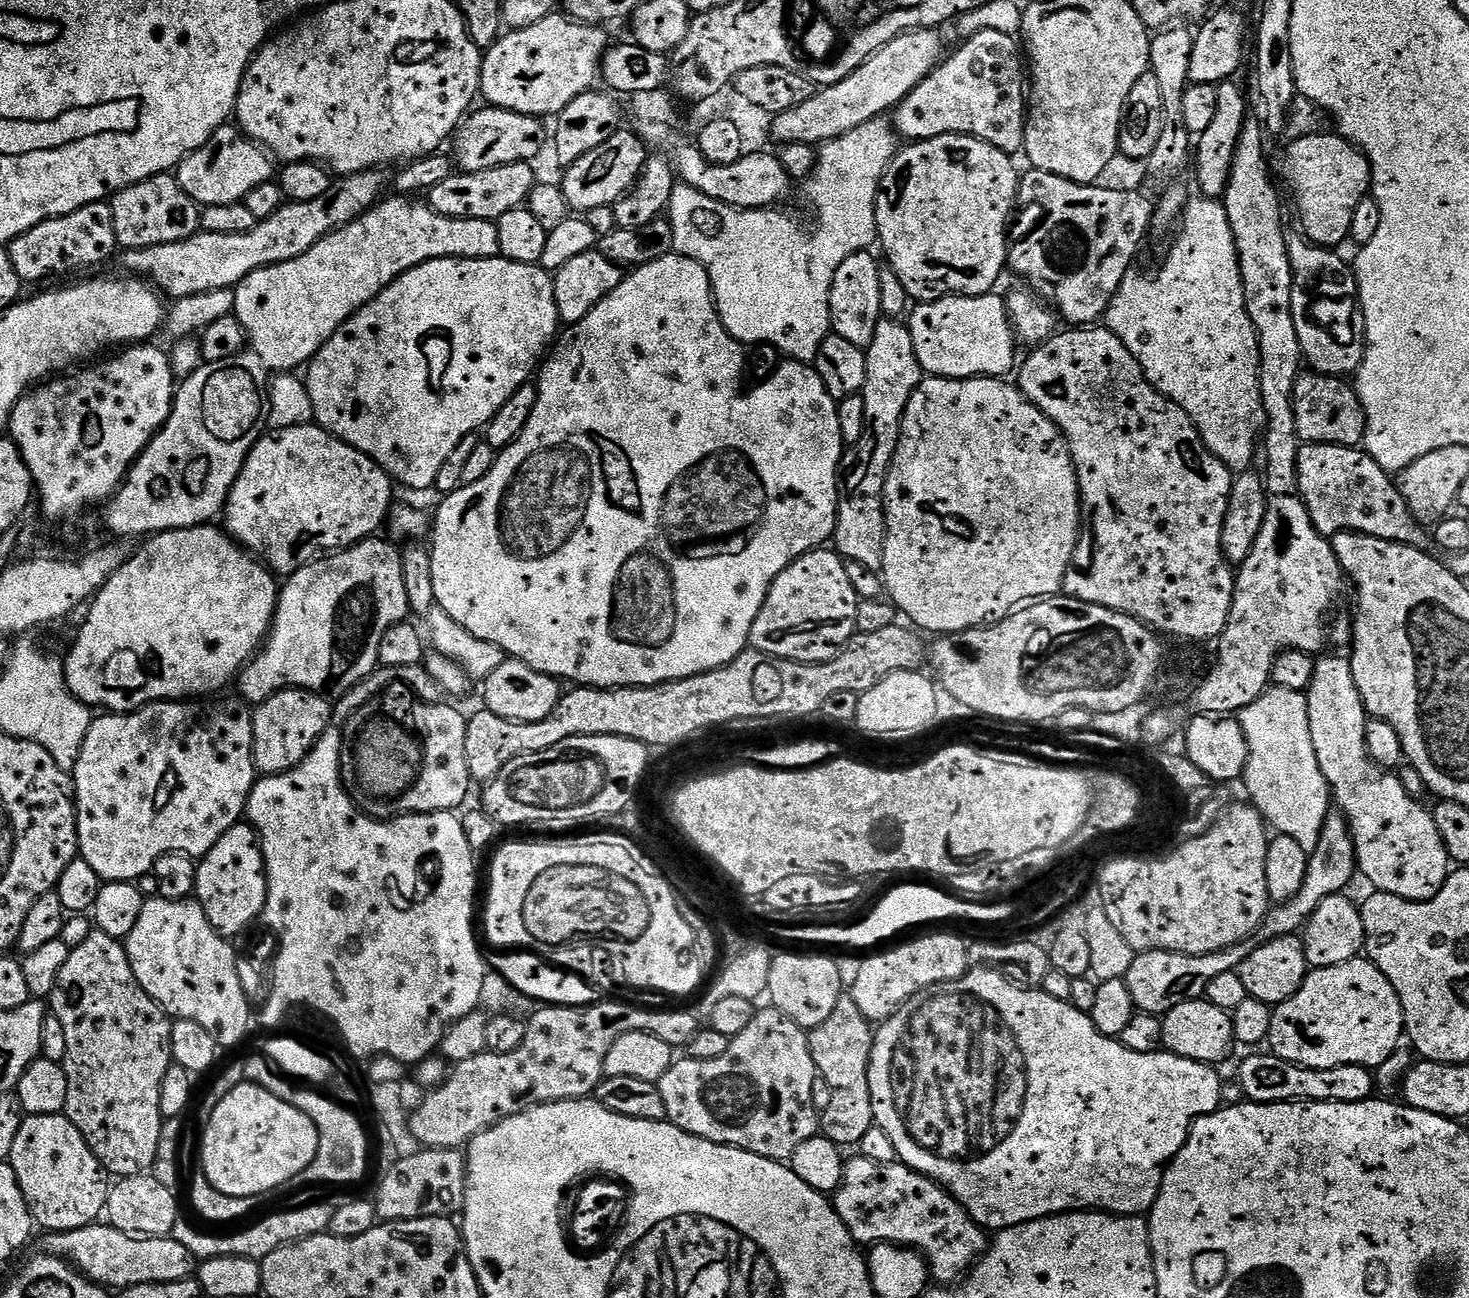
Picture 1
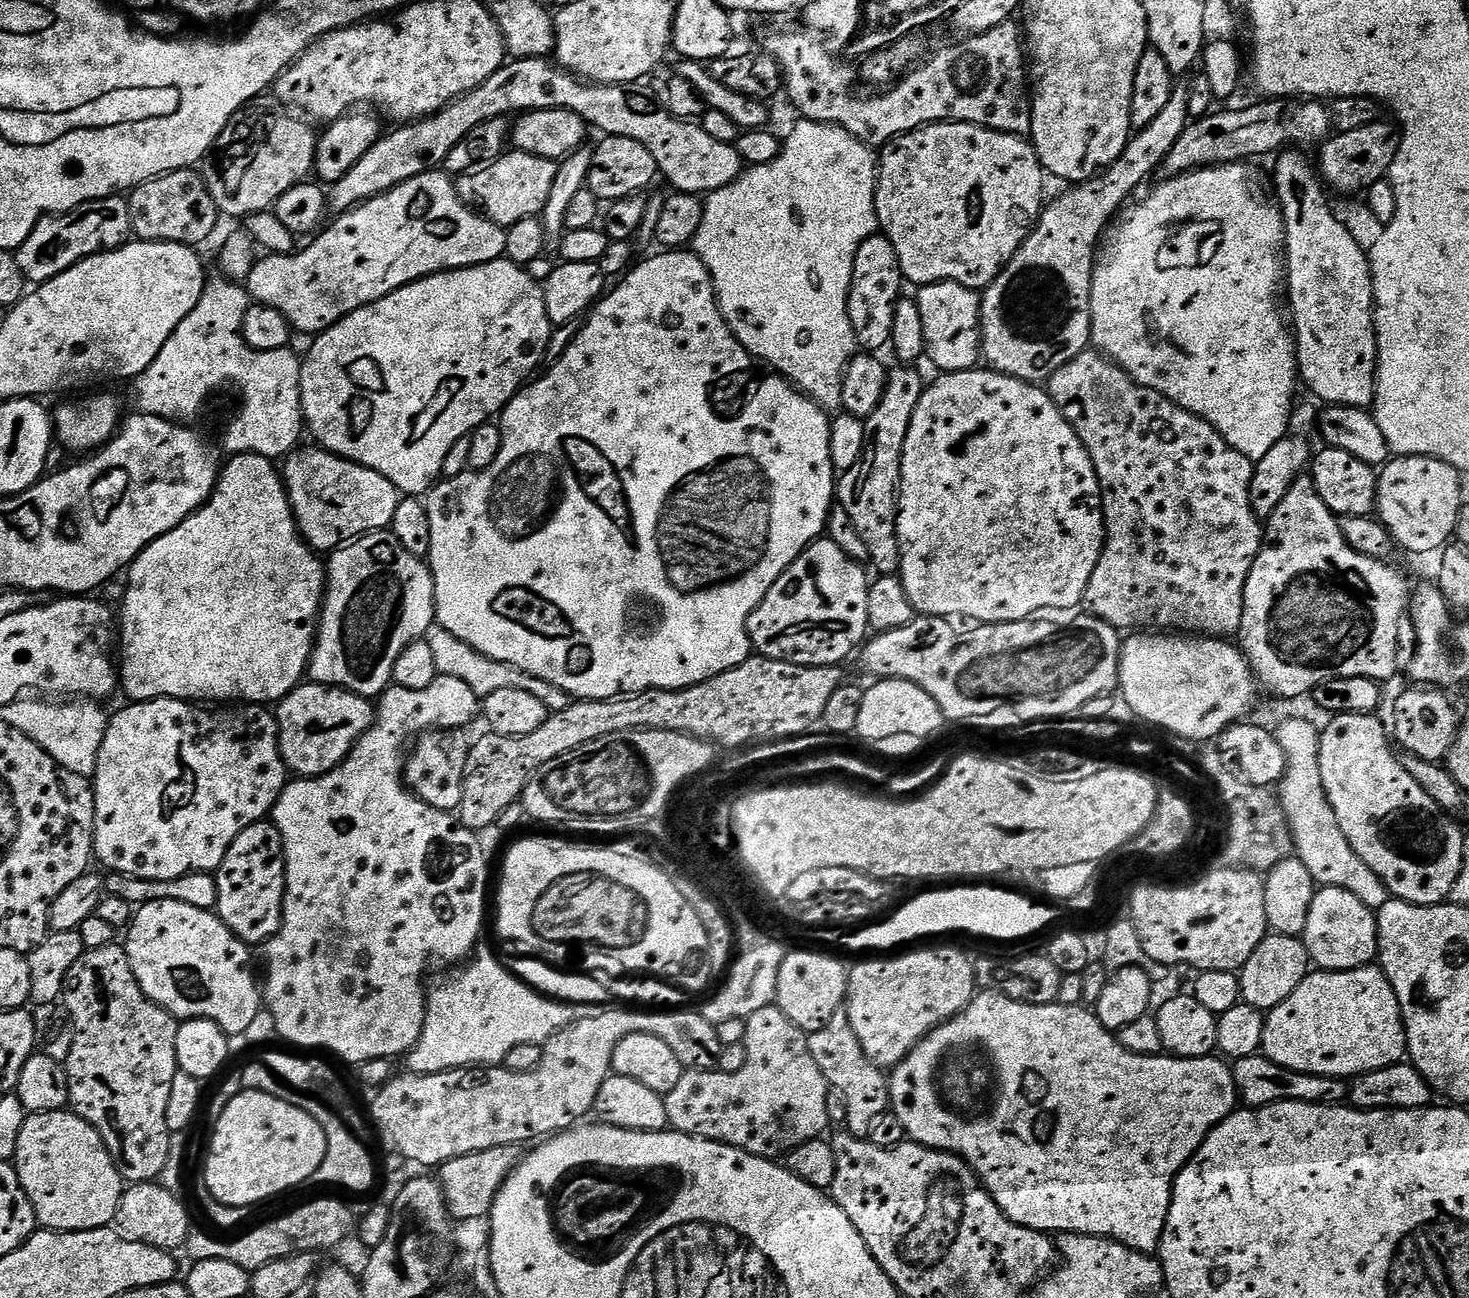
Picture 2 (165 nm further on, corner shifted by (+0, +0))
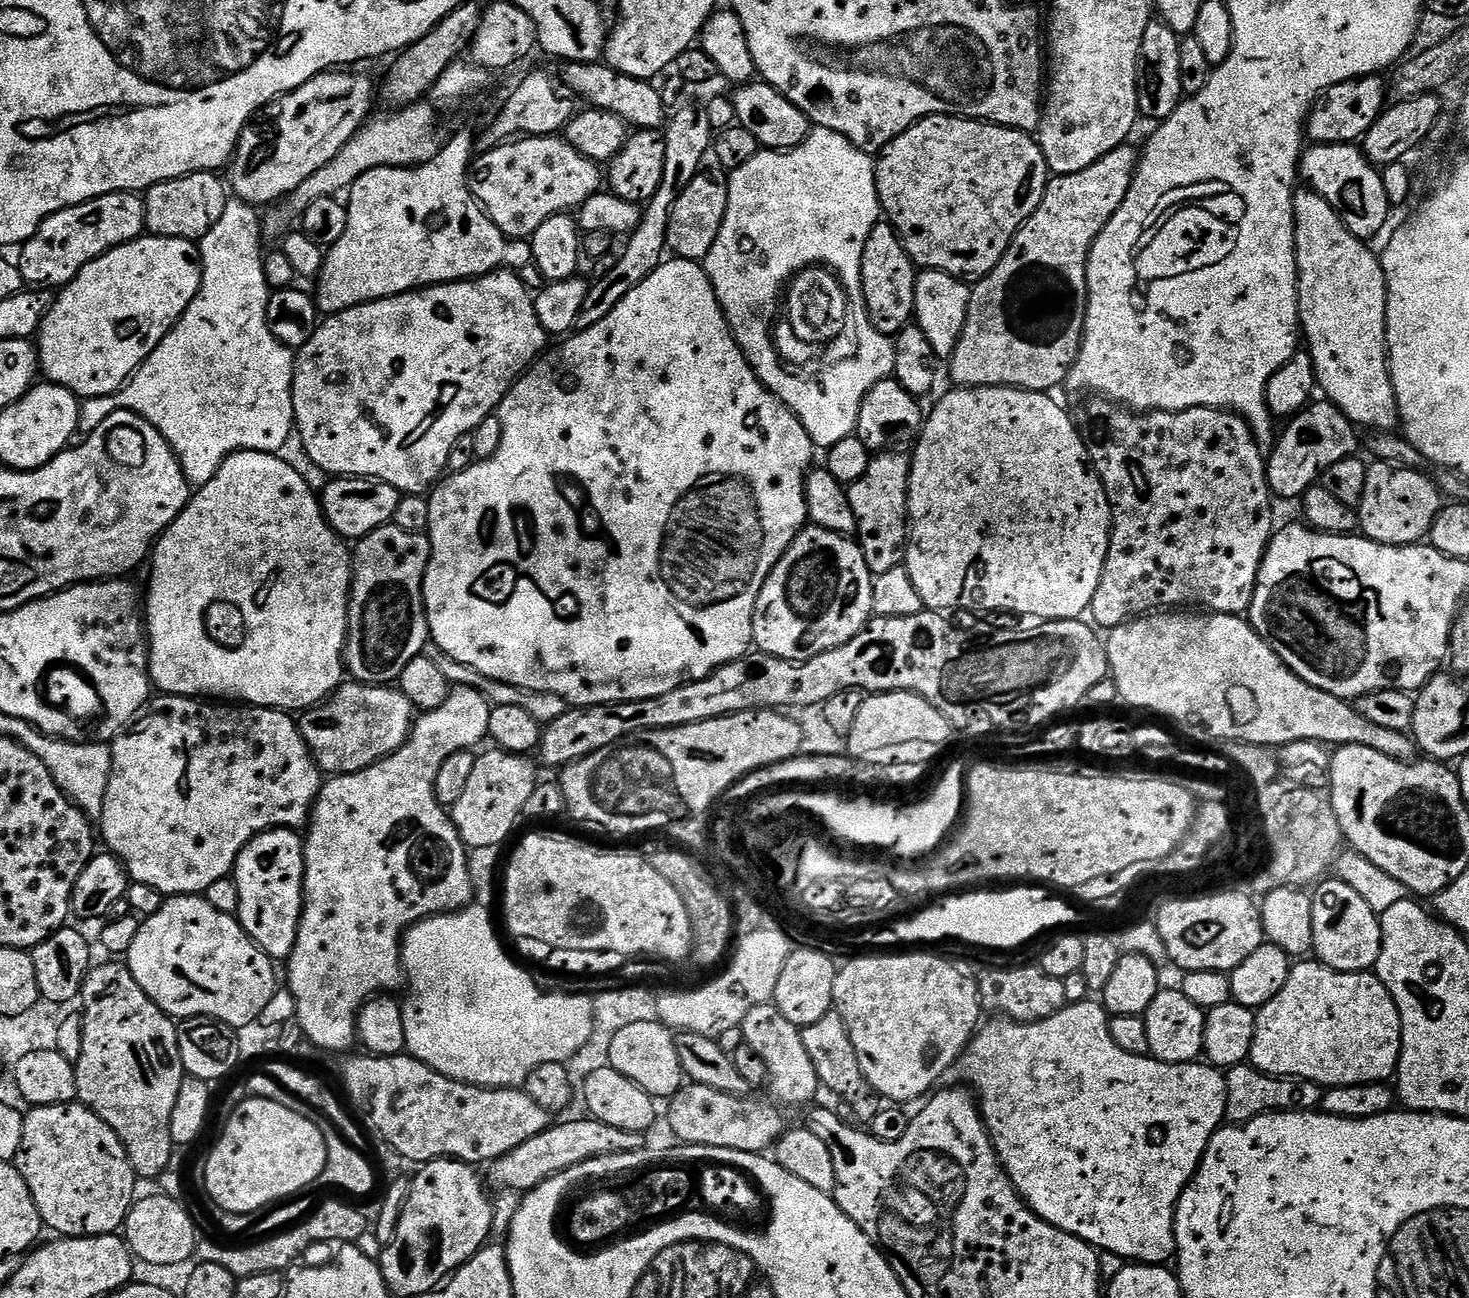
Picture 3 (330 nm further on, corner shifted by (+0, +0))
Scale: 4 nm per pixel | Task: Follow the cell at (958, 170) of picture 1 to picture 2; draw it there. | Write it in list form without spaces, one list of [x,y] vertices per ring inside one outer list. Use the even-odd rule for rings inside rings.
[[[941,122],[926,124],[916,128],[904,136],[896,136],[889,144],[884,145],[878,156],[878,175],[876,178],[876,222],[879,231],[894,246],[894,254],[898,254],[900,274],[905,281],[915,286],[926,284],[941,284],[949,280],[973,290],[983,290],[994,282],[994,278],[1010,262],[1010,258],[1024,244],[1036,221],[1040,219],[1041,211],[1046,203],[1044,196],[1044,180],[1046,173],[1036,156],[1036,149],[1023,136],[1012,136],[1008,132],[996,132],[992,128],[979,128],[976,124],[959,122]]]

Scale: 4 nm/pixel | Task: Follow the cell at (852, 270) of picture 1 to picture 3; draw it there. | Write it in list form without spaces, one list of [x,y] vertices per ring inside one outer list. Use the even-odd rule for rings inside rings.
[[[881,222],[872,226],[870,238],[866,238],[866,250],[862,250],[862,294],[874,330],[895,338],[901,330],[913,323],[916,311],[916,277],[918,269],[906,254],[900,236],[891,224]]]

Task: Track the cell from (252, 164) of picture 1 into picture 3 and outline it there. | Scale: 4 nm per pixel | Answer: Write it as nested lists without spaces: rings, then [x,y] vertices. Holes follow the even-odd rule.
[[[329,70],[315,76],[310,82],[298,86],[294,91],[278,96],[260,109],[259,118],[253,119],[243,130],[236,143],[236,150],[227,165],[226,184],[235,199],[253,206],[271,206],[283,201],[289,192],[293,192],[314,170],[322,170],[326,162],[333,160],[364,127],[373,115],[372,96],[374,100],[374,84],[364,76],[351,76],[348,70]]]

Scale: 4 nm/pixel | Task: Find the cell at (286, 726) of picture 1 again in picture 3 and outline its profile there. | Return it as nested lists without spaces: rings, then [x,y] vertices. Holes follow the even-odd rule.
[[[345,682],[327,700],[299,717],[300,733],[321,773],[345,776],[361,772],[394,754],[412,732],[412,703],[395,687]]]

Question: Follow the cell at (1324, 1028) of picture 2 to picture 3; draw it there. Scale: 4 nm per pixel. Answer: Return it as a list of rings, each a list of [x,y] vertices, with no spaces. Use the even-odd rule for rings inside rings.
[[[1312,958],[1293,963],[1286,986],[1256,1012],[1256,1033],[1250,1063],[1271,1076],[1295,1076],[1328,1088],[1347,1084],[1379,1084],[1395,1077],[1400,1067],[1400,1015],[1394,998],[1371,971],[1336,972]]]

